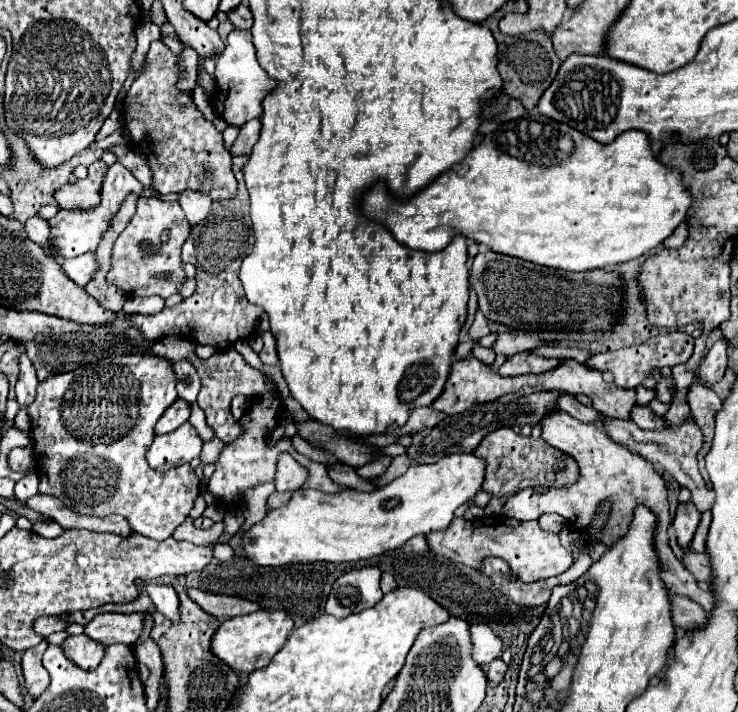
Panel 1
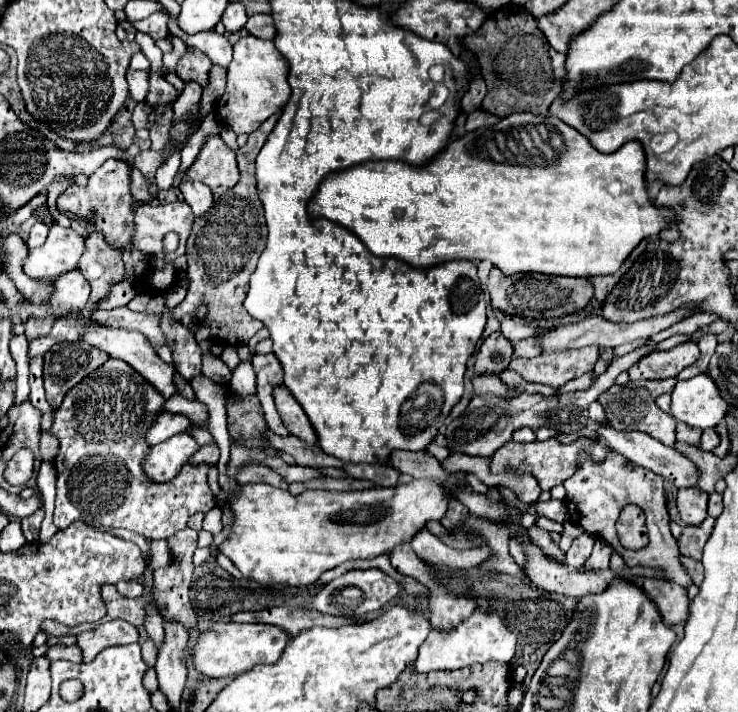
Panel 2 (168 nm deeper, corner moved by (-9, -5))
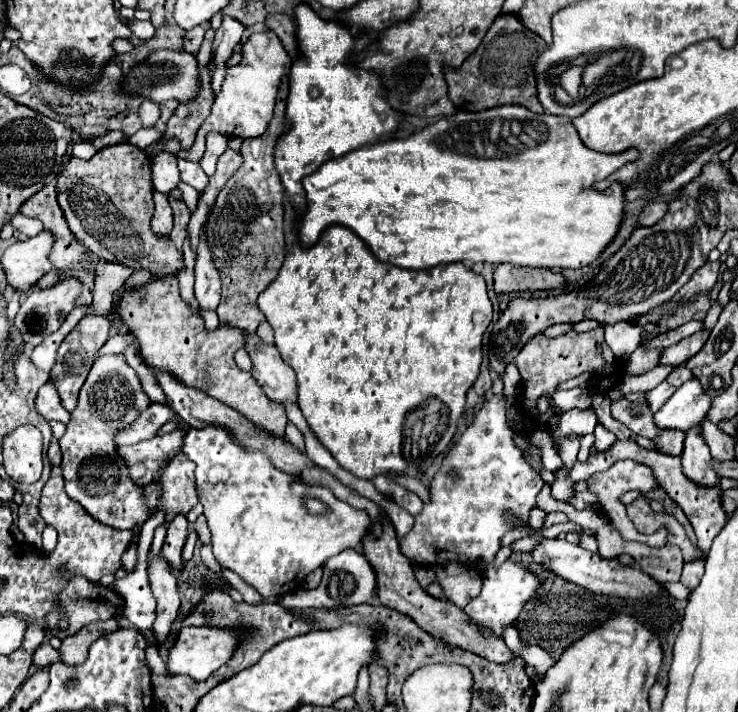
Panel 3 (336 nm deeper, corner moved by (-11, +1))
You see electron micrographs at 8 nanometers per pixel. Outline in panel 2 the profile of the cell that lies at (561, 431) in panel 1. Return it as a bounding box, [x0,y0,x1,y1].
[564,453,692,587]

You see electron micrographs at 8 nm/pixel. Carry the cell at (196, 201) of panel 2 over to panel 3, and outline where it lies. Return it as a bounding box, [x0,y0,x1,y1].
[178,159,208,193]

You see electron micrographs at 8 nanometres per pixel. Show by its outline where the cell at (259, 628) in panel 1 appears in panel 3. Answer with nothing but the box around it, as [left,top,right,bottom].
[168,627,242,681]

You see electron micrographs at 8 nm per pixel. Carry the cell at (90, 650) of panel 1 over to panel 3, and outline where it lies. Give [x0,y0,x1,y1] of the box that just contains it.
[32,643,58,667]

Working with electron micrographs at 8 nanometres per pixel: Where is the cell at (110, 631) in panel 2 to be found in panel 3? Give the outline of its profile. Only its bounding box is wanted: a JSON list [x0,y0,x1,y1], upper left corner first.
[60,619,118,665]

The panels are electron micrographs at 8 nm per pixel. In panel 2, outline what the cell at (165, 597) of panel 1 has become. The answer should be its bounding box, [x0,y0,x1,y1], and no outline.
[116,581,142,597]

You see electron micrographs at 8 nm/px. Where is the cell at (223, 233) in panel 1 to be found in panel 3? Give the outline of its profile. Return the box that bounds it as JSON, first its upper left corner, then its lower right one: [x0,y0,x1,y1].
[206,79,288,333]

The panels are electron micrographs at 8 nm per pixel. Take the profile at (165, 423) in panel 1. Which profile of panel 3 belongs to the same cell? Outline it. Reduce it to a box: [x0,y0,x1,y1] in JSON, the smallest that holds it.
[116,403,174,445]

